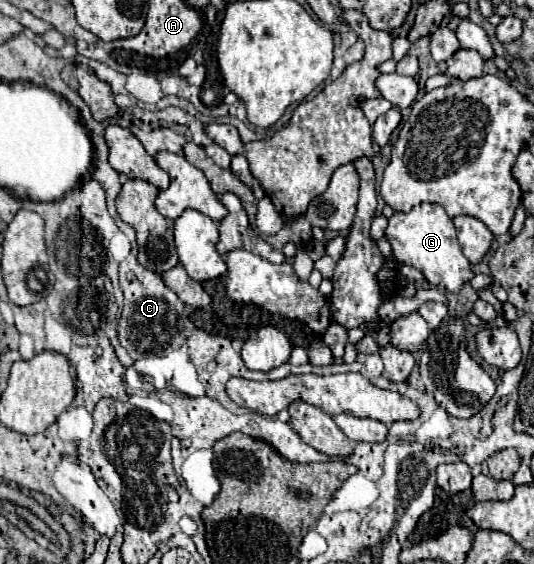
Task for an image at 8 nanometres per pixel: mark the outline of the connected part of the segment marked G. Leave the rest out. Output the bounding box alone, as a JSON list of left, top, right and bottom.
[385,202,475,292]

